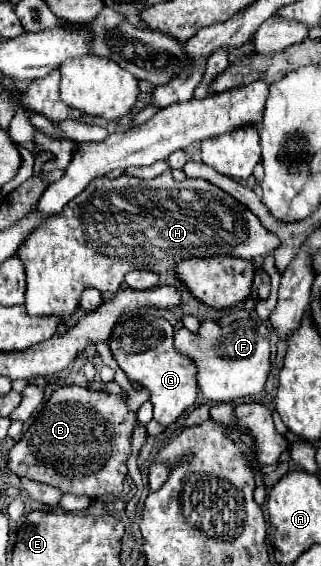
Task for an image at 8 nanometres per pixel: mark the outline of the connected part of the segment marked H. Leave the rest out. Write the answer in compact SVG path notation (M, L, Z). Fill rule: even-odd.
M169 171L155 179L137 179L137 177L117 177L117 179L95 179L85 191L81 191L73 201L65 205L59 215L53 215L37 229L25 245L19 249L19 257L25 261L27 271L27 293L25 307L31 317L47 315L59 317L61 323L71 325L75 311L81 301L81 293L89 287L101 289L103 293L121 287L123 277L129 271L143 269L153 273L165 273L173 269L183 259L191 257L241 257L255 261L263 255L273 253L279 247L277 235L267 231L261 221L249 211L243 203L231 201L213 201L209 211L189 209L189 179L177 183Z

